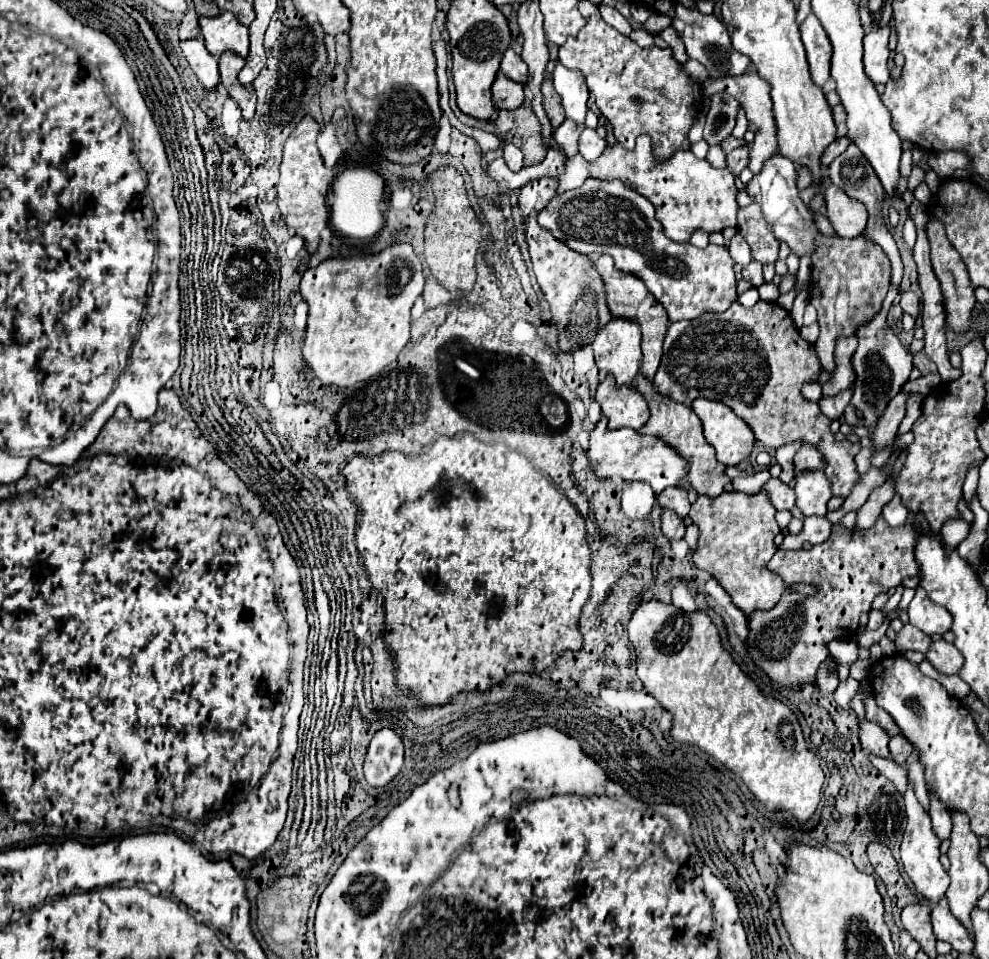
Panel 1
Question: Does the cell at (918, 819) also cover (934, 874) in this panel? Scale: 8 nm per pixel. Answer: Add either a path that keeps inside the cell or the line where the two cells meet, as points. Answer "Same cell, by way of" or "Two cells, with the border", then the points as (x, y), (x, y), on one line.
Same cell, by way of (918, 835), (927, 850)

